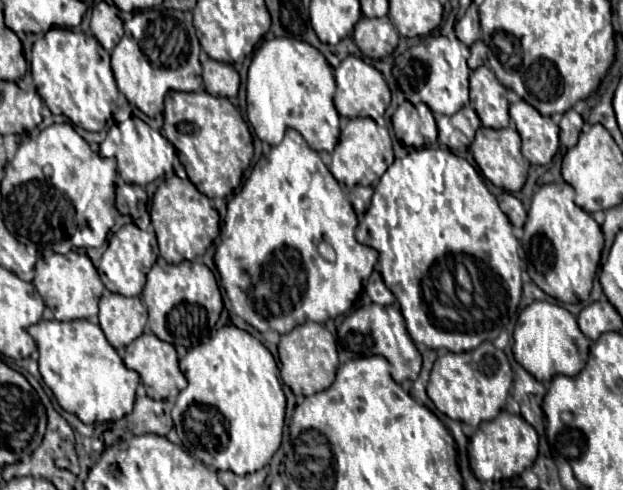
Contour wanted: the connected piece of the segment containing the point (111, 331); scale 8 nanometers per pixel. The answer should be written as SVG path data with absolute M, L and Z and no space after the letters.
M106 288L100 298L100 328L114 348L122 348L136 340L148 322L146 306L140 298L112 294Z

